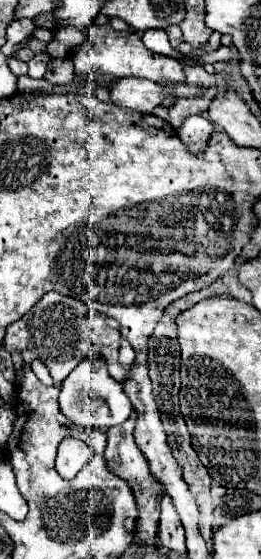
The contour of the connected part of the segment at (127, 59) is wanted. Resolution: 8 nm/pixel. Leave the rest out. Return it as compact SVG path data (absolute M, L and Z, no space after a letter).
M89 25L85 29L87 33L87 41L79 45L79 49L75 53L69 55L69 59L73 61L75 67L75 75L103 75L103 77L113 77L113 79L123 79L123 77L143 77L143 79L151 79L155 83L167 85L167 83L183 83L185 75L183 75L183 65L179 59L167 57L167 55L157 55L151 53L139 33L119 33L109 25Z

